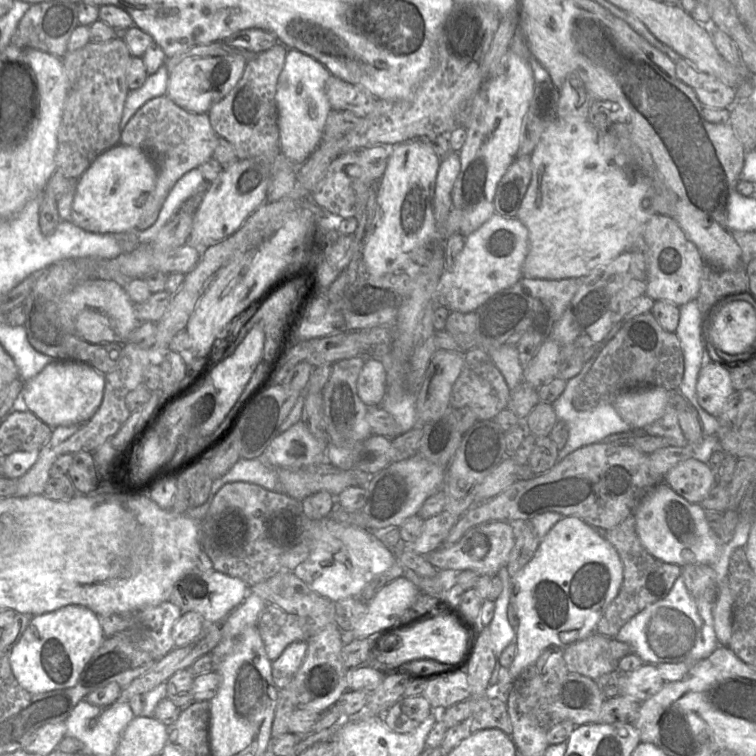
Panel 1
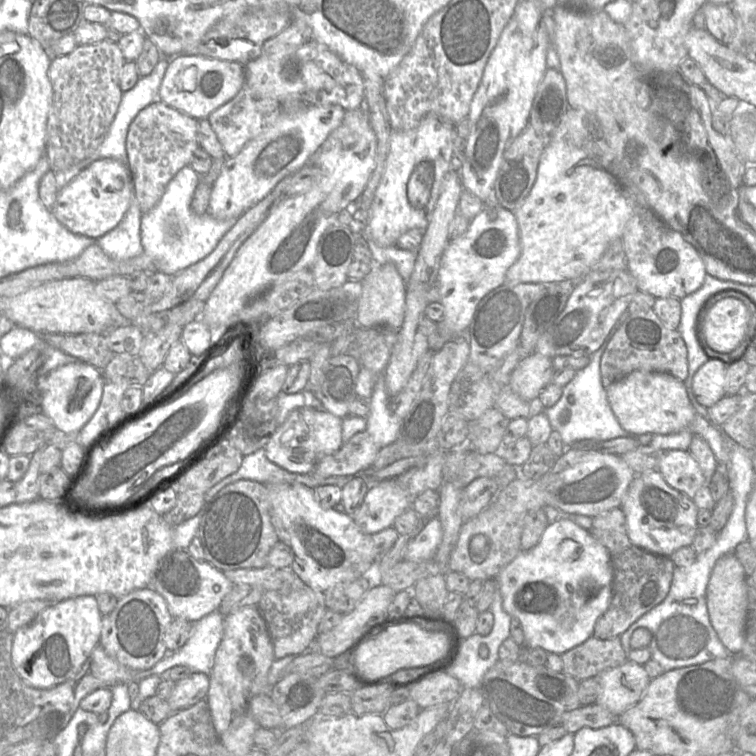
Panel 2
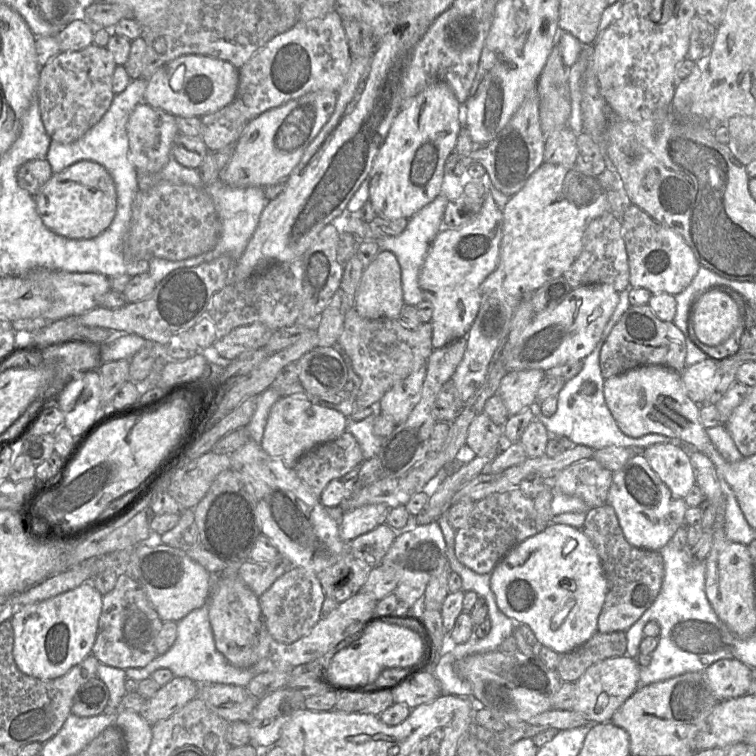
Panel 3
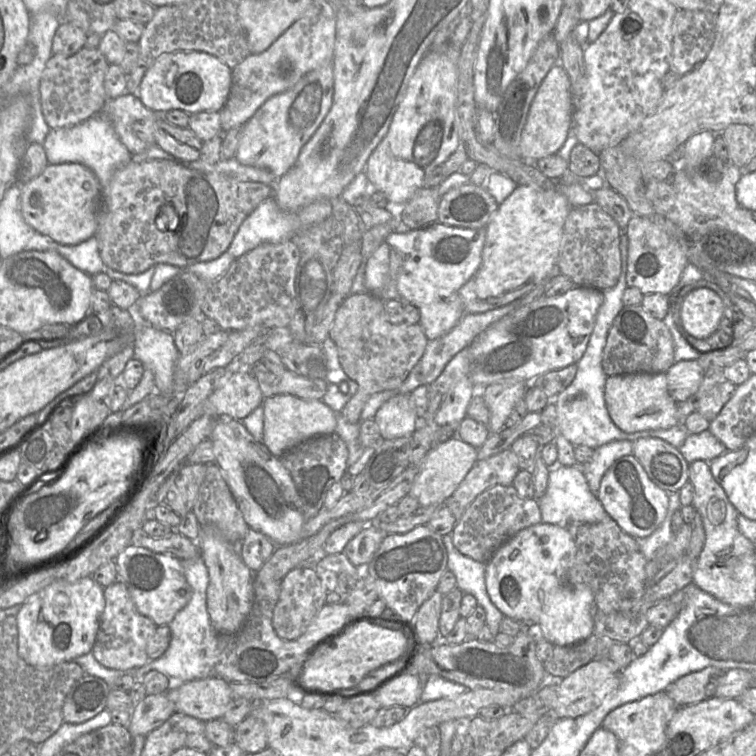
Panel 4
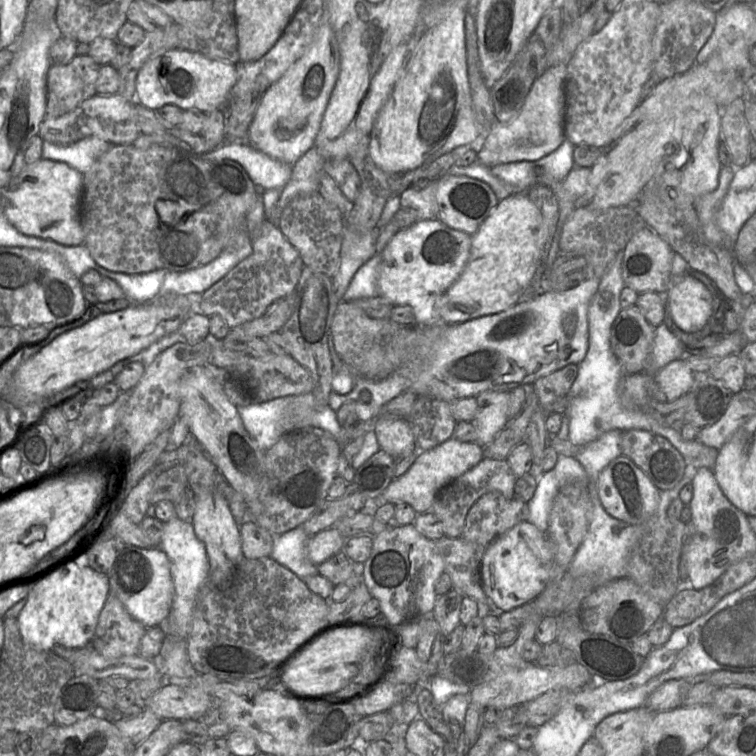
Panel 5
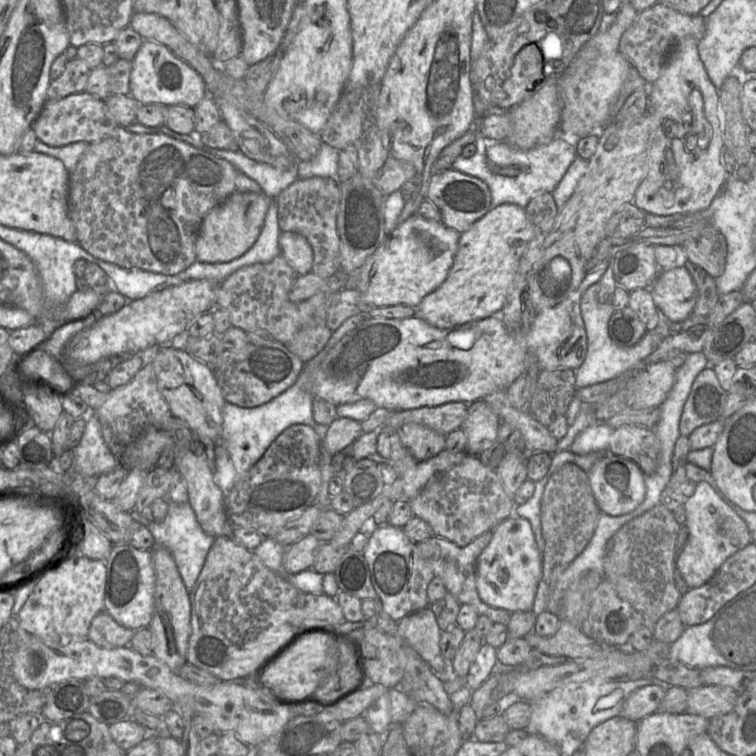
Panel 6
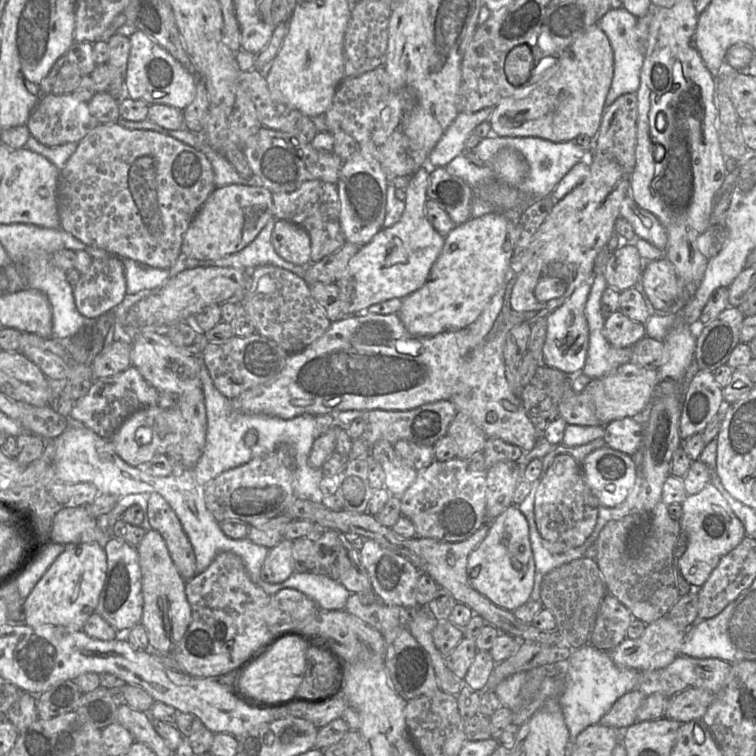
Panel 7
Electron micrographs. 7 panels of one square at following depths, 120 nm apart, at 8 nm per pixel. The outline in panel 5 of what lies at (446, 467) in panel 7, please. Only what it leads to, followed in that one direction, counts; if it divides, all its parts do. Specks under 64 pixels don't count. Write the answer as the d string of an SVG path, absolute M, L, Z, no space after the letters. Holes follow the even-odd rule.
M484 457L475 467L443 487L428 512L432 512L441 521L445 536L455 539L460 538L468 511L478 499L490 492L497 492L507 499L512 499L515 497L516 480L517 478L506 460Z

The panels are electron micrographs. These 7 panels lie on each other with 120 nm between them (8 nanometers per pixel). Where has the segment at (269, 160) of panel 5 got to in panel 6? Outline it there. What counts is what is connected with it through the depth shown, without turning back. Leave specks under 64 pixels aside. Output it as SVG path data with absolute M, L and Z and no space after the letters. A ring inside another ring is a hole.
M217 149L217 157L219 156L234 165L238 171L256 181L261 186L263 193L272 199L275 199L278 194L298 179L297 164L296 167L279 170L269 164L250 159L239 150Z

